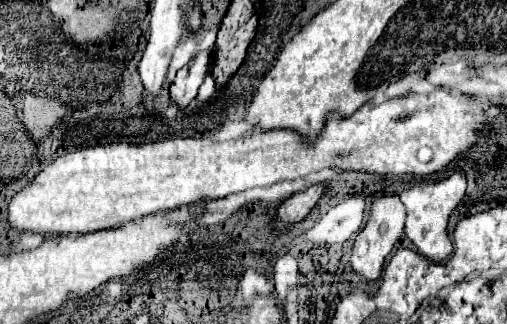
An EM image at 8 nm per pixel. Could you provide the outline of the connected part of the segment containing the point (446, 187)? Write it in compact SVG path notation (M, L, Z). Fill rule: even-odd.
M452 172L452 176L448 176L442 182L434 184L422 182L400 194L400 200L406 206L404 234L418 248L418 252L432 262L444 262L452 254L452 242L448 238L448 220L450 214L456 210L456 206L462 202L464 192L466 192L466 178L462 176L462 172Z

